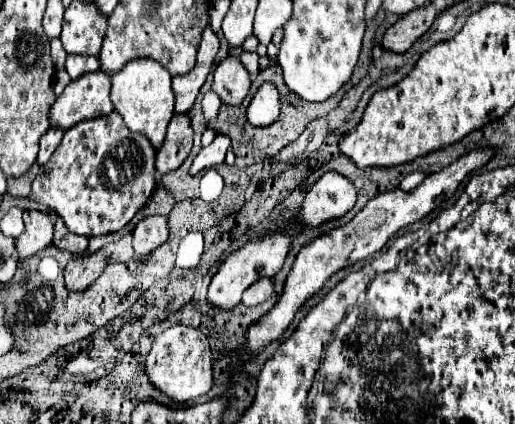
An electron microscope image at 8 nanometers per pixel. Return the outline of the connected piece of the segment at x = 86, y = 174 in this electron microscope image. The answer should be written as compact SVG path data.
M120 114L84 120L64 132L62 142L32 182L34 200L56 212L78 236L104 236L124 228L148 204L156 186L152 144L124 126Z

